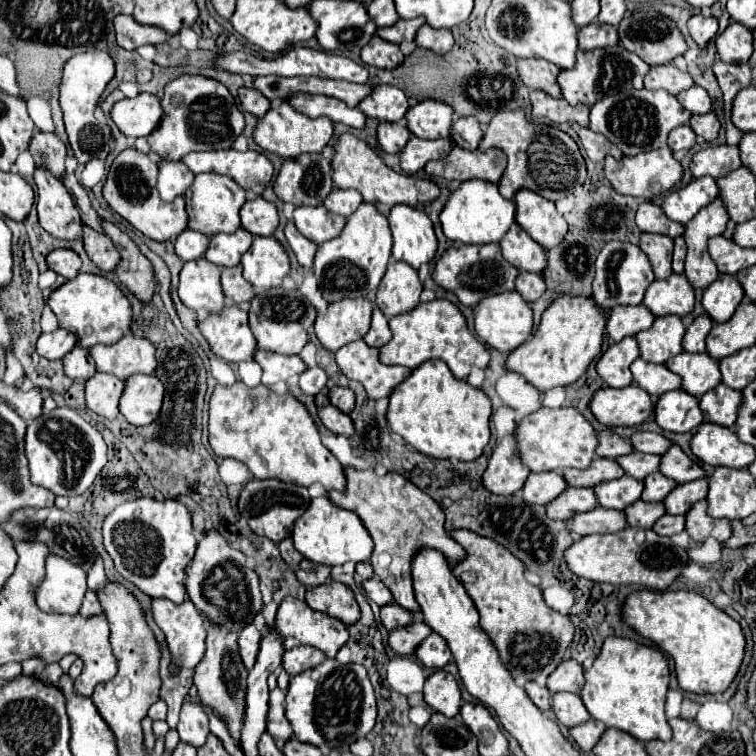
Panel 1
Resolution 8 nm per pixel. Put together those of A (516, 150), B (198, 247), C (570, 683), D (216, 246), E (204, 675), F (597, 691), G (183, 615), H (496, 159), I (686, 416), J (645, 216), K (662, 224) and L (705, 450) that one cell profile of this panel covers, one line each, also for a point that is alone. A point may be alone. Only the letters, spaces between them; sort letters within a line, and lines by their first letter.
A
B
C
D
E
F
G
H
I
J K
L

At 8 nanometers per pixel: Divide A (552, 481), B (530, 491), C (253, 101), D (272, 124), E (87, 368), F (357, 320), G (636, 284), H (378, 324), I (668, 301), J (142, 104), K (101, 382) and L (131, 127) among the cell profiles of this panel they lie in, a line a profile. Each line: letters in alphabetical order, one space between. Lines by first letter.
A B
C
D
E
F
G
H
I
J L
K

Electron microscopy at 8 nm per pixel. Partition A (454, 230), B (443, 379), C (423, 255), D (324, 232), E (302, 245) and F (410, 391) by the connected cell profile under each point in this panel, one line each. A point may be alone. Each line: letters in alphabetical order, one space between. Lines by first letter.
A
B F
C
D
E

